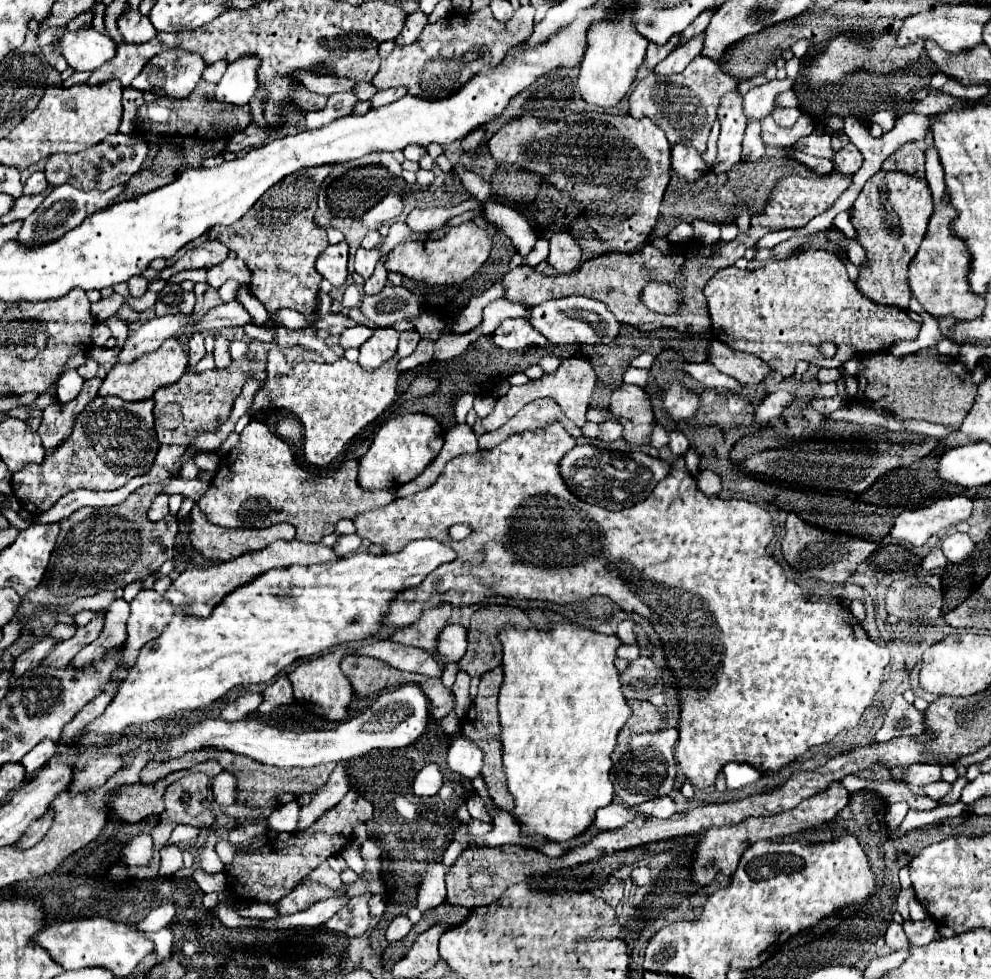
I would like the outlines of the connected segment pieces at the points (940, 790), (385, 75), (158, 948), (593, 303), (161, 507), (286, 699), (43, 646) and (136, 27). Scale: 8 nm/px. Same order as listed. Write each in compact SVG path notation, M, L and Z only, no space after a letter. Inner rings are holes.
M941 780L941 782L935 782L935 784L929 784L929 786L921 788L921 790L919 790L919 794L931 796L933 800L941 800L943 796L947 796L947 794L951 792L951 788L953 788L953 784L951 784L951 782Z
M527 4L519 6L509 22L495 20L491 10L483 8L475 14L451 14L435 24L427 24L413 44L397 46L385 60L381 60L373 86L377 90L403 86L407 88L407 94L429 100L449 98L481 70L499 64L509 46L523 42L533 32L533 18L535 10L531 4Z
M167 928L159 930L159 932L145 932L145 936L149 936L153 942L155 942L155 954L159 954L159 960L167 960L169 954L173 948L173 935Z
M569 296L561 300L547 300L529 310L527 322L541 332L551 344L609 344L617 336L619 322L597 300L583 296Z
M159 494L149 508L149 520L157 522L157 520L165 518L167 514L169 514L169 494Z
M281 674L273 684L269 684L263 690L263 702L259 706L259 712L261 714L269 714L277 706L291 704L291 702L293 702L293 686L291 686L291 680L285 674Z
M47 636L47 638L39 640L37 644L33 644L29 650L25 650L13 664L13 678L17 678L19 674L25 674L27 670L41 664L41 660L55 648L55 644L57 644L57 640Z
M129 10L127 14L123 12L117 20L117 28L119 28L121 36L125 38L125 42L135 42L135 44L147 42L157 34L157 30L149 22L149 18L143 16L139 10Z

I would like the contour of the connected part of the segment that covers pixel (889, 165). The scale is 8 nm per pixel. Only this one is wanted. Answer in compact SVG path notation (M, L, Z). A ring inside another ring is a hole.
M903 144L883 162L883 170L905 170L909 174L917 174L919 178L925 176L925 156L917 144Z

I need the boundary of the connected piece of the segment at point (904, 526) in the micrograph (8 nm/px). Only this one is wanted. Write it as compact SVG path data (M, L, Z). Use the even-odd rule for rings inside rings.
M949 496L921 510L905 510L897 516L891 536L907 540L913 546L923 546L933 534L967 520L971 508L973 504L967 496Z

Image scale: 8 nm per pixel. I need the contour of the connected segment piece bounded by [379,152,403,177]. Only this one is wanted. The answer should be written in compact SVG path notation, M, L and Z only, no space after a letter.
M381 152L382 165L385 166L394 176L400 177L402 173L402 166L397 162L391 153Z

